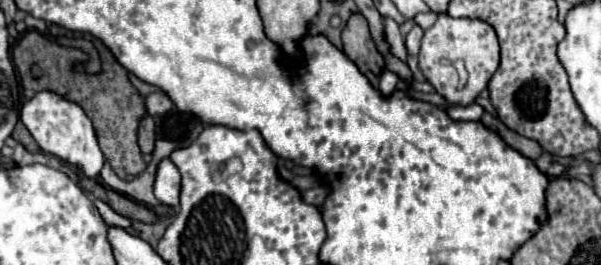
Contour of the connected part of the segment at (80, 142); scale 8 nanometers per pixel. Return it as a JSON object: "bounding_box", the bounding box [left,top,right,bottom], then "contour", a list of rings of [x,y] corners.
{"bounding_box":[20,91,104,177],"contour":[[[40,91],[22,105],[20,119],[26,125],[26,129],[32,133],[32,137],[36,139],[42,151],[52,153],[66,163],[78,165],[86,177],[100,175],[100,169],[104,165],[104,153],[100,151],[92,121],[86,117],[84,109],[78,103],[58,97],[58,93]]]}

